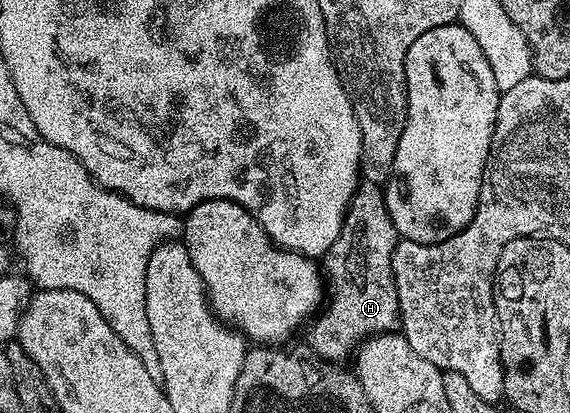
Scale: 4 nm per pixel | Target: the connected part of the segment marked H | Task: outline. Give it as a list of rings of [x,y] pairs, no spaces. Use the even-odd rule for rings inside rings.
[[[359,181],[348,204],[340,236],[336,236],[336,244],[332,244],[324,255],[324,286],[329,294],[328,301],[304,330],[305,345],[326,362],[345,363],[345,358],[347,361],[367,338],[391,333],[399,325],[398,297],[392,276],[392,252],[398,241],[392,216],[388,216],[383,187],[377,182]]]

